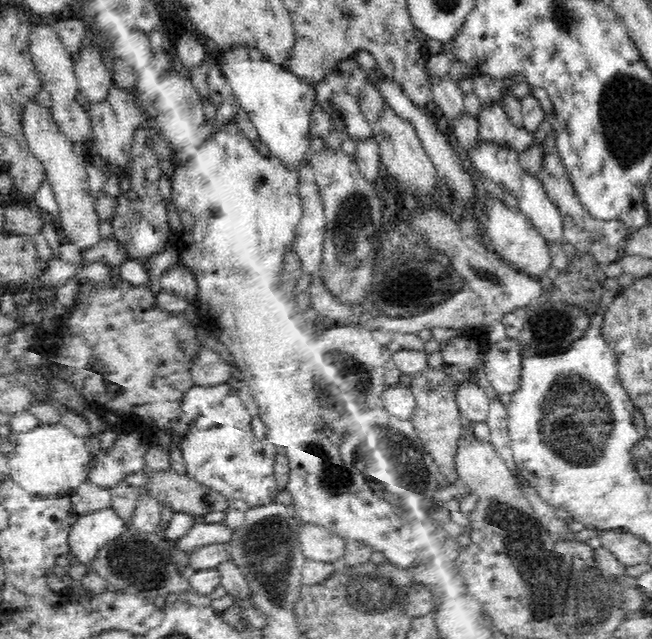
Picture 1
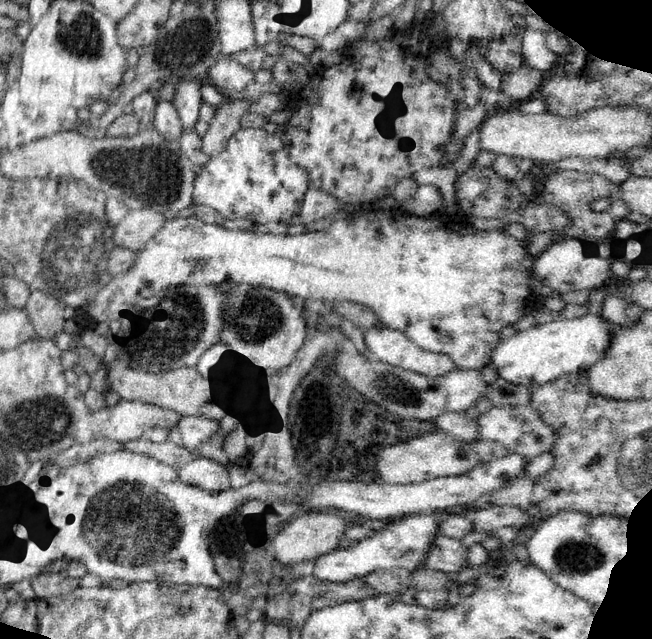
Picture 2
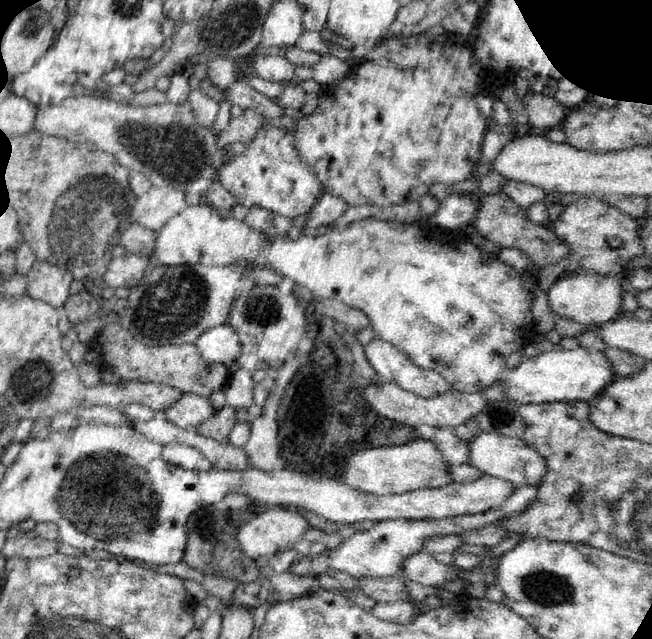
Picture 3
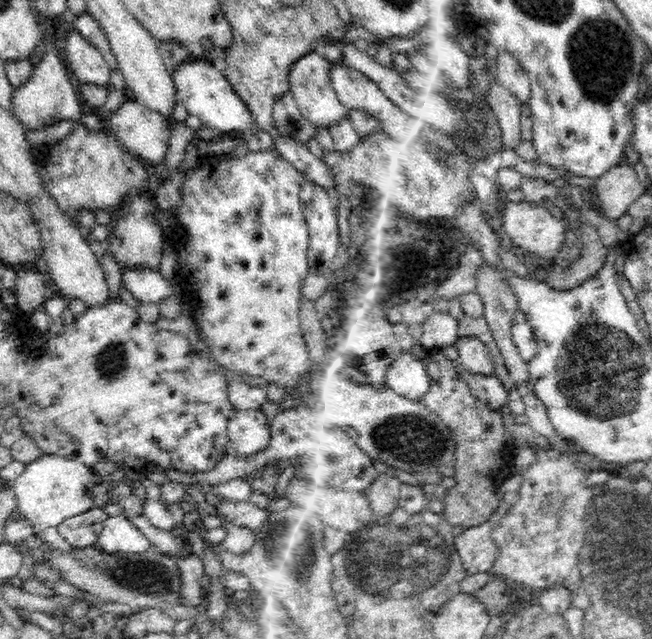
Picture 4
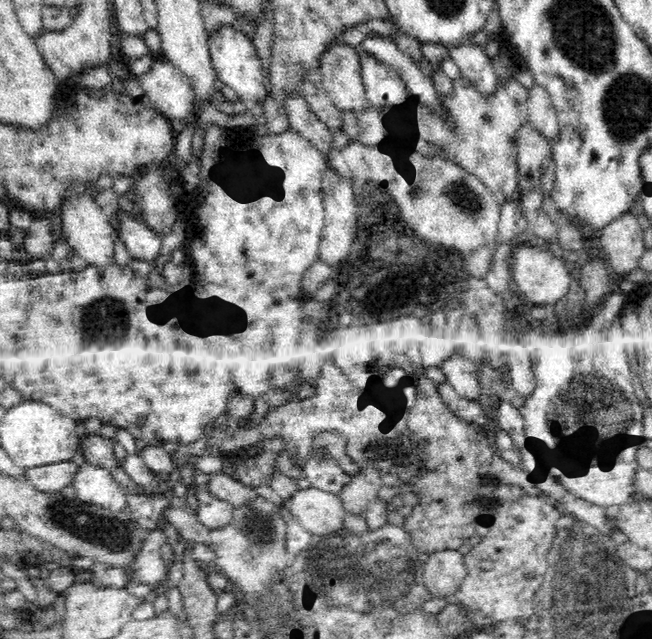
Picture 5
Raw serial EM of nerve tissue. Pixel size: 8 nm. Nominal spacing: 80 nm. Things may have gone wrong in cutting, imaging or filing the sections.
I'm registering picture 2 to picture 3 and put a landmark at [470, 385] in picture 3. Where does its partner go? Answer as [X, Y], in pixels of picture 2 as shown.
[477, 365]

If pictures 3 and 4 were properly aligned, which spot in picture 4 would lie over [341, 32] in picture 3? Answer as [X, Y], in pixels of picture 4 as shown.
[91, 494]

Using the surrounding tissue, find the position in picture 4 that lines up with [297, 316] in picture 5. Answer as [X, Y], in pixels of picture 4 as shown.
[300, 326]

